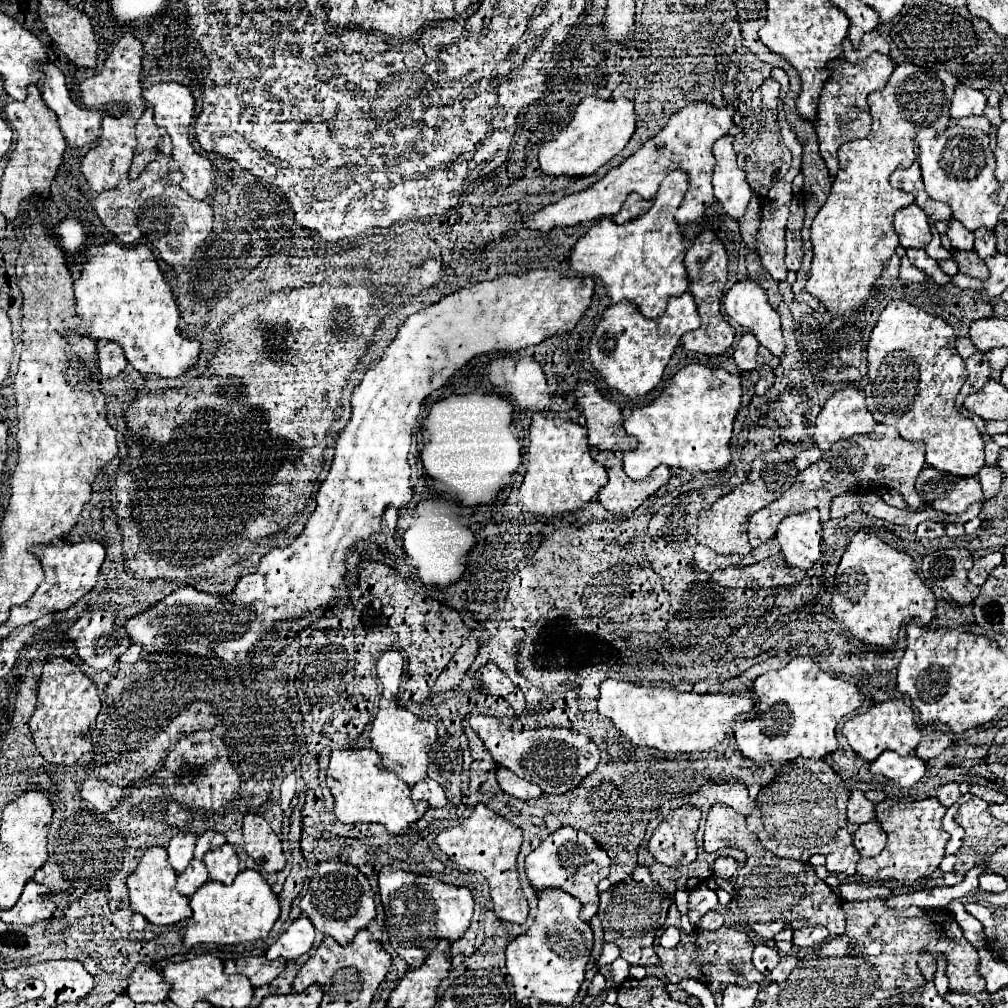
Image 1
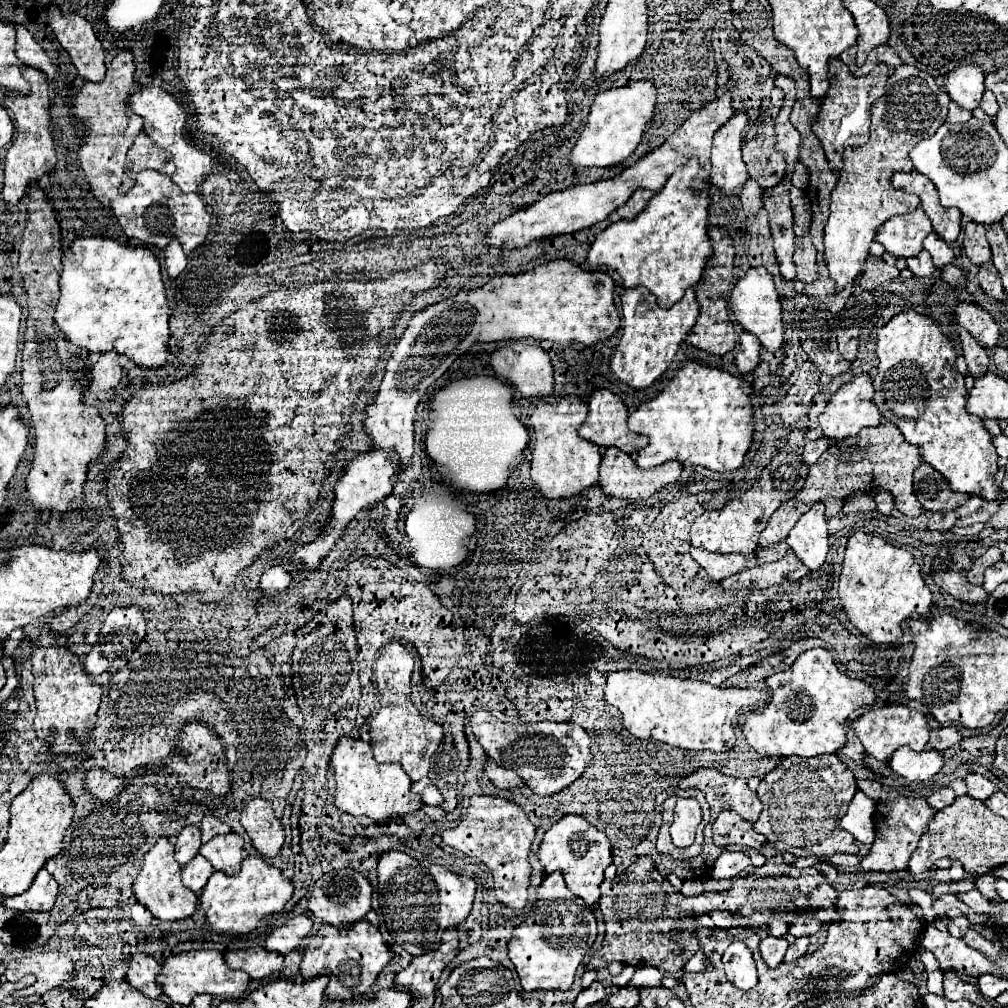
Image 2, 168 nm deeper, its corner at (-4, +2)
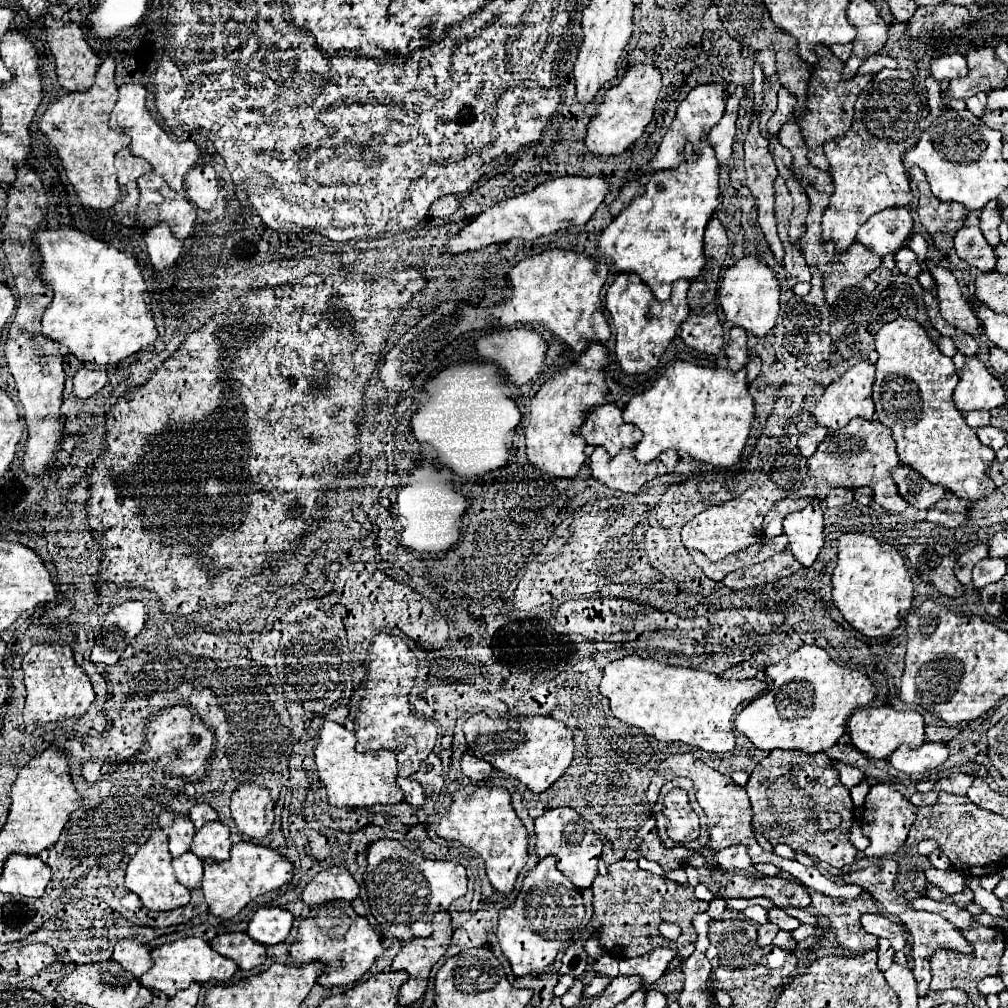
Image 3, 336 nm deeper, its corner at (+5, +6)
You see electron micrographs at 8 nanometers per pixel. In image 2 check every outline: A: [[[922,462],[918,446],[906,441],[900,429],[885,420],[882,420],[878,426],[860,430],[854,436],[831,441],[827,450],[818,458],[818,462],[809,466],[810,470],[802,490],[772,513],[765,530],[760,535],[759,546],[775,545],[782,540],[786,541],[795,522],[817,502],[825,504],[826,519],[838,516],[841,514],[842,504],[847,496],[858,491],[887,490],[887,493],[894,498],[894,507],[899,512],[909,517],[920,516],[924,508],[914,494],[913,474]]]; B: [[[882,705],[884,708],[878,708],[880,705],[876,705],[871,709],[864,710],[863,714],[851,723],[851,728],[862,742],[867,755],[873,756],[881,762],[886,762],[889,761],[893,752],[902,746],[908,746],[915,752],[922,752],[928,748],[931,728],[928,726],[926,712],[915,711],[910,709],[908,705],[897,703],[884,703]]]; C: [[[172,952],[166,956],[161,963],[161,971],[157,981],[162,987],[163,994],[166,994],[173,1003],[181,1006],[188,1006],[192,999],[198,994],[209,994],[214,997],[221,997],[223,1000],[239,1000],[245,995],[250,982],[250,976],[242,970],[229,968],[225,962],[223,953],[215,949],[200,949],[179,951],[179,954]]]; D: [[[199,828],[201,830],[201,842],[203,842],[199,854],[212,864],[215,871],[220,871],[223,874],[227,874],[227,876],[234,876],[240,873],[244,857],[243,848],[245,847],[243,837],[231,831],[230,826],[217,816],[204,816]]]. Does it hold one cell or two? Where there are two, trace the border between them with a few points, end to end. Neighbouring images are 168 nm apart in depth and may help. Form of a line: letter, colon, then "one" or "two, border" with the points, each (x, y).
A: one
B: one
C: one
D: two, border (230, 832), (216, 835), (203, 843)

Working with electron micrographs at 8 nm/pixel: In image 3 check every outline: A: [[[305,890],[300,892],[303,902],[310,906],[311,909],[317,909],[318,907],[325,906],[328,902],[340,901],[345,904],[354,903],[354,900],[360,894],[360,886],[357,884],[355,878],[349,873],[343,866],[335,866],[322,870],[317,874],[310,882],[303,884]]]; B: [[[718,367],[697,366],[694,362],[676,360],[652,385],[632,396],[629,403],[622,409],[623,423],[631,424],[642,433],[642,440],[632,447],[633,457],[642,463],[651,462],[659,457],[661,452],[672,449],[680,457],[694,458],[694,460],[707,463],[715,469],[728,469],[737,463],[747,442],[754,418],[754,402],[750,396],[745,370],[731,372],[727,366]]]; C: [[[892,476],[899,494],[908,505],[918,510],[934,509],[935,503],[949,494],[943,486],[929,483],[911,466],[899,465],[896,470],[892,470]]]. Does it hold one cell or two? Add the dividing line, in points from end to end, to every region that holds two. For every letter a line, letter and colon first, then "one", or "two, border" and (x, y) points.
A: one
B: one
C: one

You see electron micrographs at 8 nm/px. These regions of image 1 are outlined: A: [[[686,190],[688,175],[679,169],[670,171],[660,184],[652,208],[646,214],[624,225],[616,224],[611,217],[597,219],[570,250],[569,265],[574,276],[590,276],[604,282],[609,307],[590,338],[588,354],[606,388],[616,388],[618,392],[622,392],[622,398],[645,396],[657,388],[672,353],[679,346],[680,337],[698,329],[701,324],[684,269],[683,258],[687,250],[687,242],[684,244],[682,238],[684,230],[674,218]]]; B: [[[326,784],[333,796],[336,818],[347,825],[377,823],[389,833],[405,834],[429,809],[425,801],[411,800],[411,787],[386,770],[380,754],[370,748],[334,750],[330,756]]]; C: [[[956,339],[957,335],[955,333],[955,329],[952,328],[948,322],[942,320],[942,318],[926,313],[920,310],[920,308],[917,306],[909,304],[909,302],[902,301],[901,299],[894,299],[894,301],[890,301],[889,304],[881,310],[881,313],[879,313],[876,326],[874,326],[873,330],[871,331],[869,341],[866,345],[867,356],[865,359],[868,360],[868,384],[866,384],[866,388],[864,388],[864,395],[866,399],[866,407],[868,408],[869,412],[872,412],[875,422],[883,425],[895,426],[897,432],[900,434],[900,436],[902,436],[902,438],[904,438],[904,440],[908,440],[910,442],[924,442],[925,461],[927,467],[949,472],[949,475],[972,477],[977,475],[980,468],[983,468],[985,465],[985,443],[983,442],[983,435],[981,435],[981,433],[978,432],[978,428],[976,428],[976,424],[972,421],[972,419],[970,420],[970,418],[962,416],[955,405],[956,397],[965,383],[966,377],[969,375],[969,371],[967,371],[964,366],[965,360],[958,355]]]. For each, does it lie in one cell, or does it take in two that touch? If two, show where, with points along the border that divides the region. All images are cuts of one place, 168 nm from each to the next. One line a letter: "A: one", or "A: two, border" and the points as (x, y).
A: two, border (688, 291), (672, 295), (656, 319), (646, 317), (631, 301), (619, 301), (609, 307)
B: one
C: one

